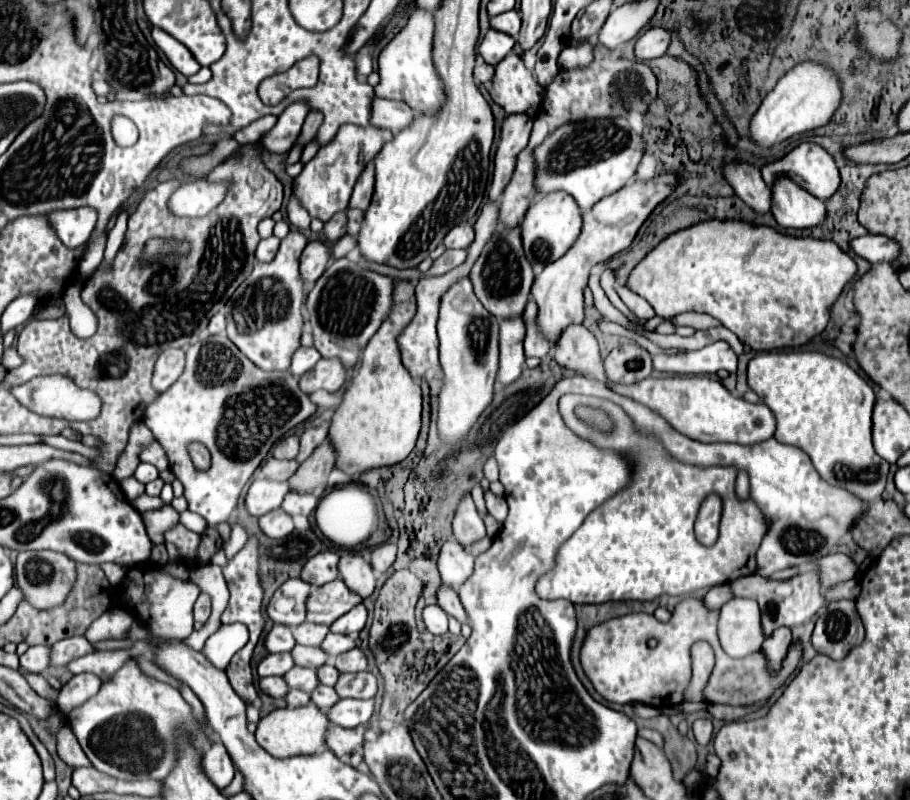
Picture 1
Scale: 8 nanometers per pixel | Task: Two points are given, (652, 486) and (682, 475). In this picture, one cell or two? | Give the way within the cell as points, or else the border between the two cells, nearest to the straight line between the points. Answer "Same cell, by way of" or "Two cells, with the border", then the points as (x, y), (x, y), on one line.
Same cell, by way of (656, 483), (669, 469)

